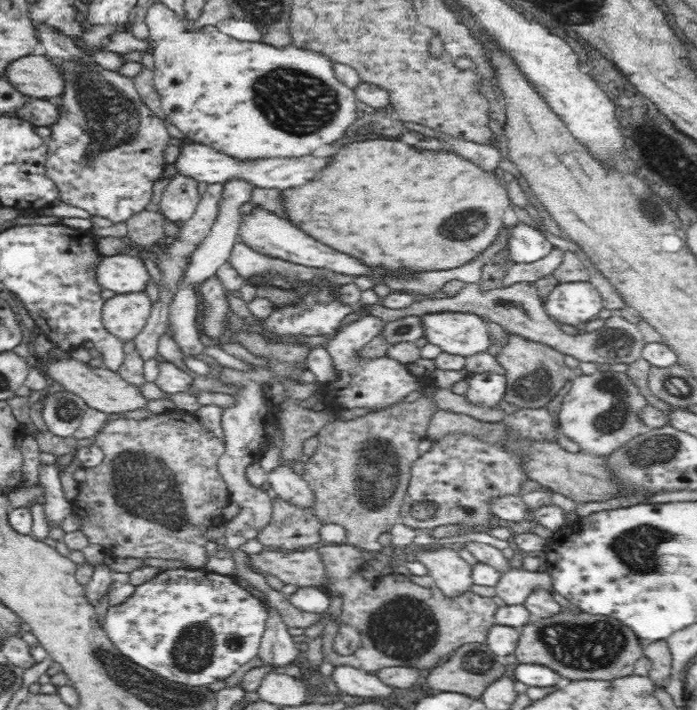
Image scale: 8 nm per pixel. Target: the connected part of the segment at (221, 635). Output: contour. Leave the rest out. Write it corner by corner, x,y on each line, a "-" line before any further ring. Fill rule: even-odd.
200,567
178,568
158,572
152,580
139,585
124,603
109,607
102,629
118,653
164,678
167,683
207,686
224,681
239,666
256,658
269,614
263,602
244,590
233,577
208,572

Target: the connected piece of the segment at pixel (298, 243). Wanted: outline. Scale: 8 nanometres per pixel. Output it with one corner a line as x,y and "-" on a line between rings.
254,209
252,213
245,215
242,222
239,225
239,240
242,240
249,247
252,247
255,251
259,251
261,254
268,254
269,256
281,258
282,260
290,260
294,264
301,264
304,266
310,266
310,268
322,268
322,270
330,270
331,274
344,275
349,277
368,277
372,279
374,284
389,284
390,281
398,281
403,283
415,283
420,277
424,278
428,273
426,270
408,270
408,268
398,268
398,270
384,270
382,266
366,266
364,262
352,258
352,256
346,256
346,254
338,254
336,250
332,250
330,246
322,244
322,242
316,242
312,236
300,232
298,228
290,226
286,220
282,220
275,217
274,214

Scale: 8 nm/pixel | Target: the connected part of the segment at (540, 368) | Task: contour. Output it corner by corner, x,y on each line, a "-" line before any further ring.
509,336
508,344
501,346
497,359
506,370
505,392
502,399
519,409
530,406
547,406
564,386
566,380
573,377
572,369
564,363
565,354
546,344
532,342
518,336

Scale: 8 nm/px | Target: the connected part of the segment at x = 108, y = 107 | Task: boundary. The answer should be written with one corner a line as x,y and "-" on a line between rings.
60,63
60,66
66,78
66,94
58,102
64,110
62,120
51,127
51,137
46,139
48,148
44,162
48,178
60,189
60,200
93,216
108,218
113,224
144,212
151,202
152,185
162,178
167,165
164,150
170,146
168,124
142,102
132,79
108,74
96,63
92,68
78,63

